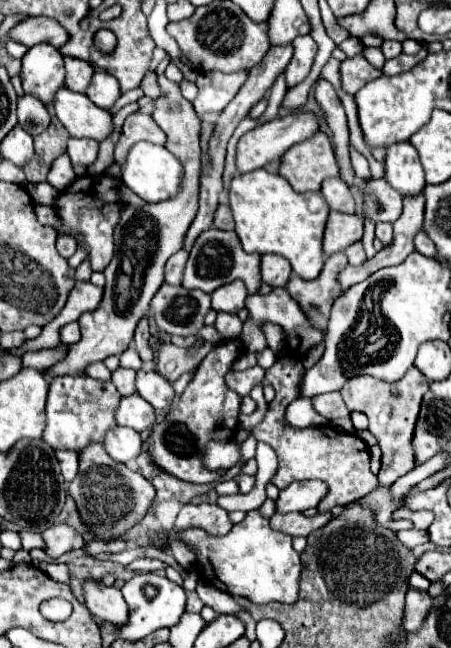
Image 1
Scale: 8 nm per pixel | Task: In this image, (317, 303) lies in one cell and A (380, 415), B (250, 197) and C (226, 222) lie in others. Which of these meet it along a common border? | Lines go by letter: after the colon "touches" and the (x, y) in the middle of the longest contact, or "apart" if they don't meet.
A: apart
B: touches (312, 278)
C: apart

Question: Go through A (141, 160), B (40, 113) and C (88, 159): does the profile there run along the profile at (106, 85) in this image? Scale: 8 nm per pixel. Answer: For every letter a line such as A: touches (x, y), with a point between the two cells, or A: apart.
A: apart
B: apart
C: apart

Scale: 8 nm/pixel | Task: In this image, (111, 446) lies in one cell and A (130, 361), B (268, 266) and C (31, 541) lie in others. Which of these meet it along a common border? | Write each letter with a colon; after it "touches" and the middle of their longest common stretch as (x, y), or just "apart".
A: apart
B: apart
C: apart

